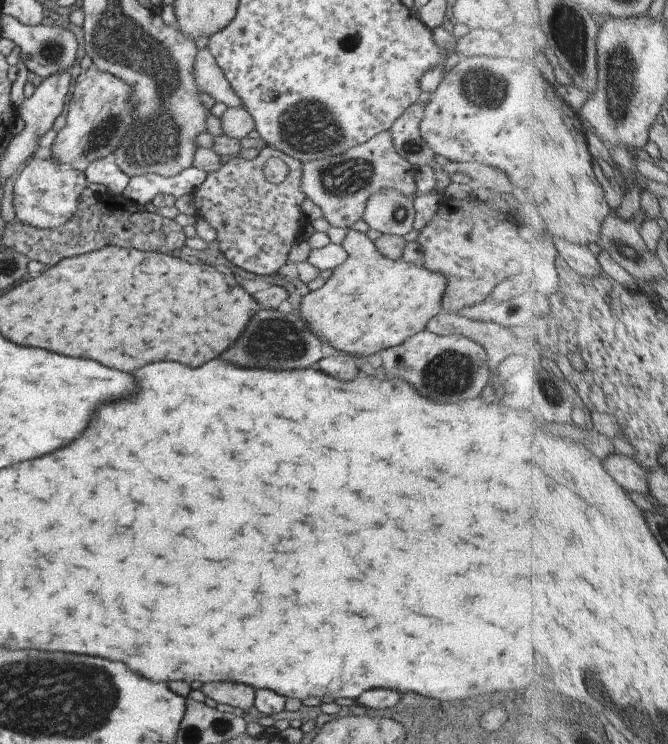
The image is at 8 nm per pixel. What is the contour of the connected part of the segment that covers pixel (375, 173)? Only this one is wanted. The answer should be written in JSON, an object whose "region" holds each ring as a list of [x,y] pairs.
{"region":[[[385,131],[340,155],[302,163],[300,189],[307,199],[319,206],[322,217],[330,226],[347,229],[362,218],[364,204],[370,194],[391,189],[402,195],[417,197],[419,192],[413,182],[414,173],[414,168],[395,154],[391,135]]]}

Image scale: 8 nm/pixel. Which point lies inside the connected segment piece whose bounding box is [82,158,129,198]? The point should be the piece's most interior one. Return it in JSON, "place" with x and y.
{"place":[105,172]}

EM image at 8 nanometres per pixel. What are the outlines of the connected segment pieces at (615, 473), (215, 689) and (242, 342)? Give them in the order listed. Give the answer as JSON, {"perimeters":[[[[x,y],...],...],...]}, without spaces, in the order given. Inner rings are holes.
{"perimeters":[[[[610,454],[603,460],[605,469],[608,473],[619,480],[619,485],[623,489],[643,494],[649,494],[648,474],[649,470],[637,464],[635,459],[624,455]]],[[[209,682],[199,689],[213,702],[228,704],[233,708],[248,710],[253,705],[253,688],[245,684],[233,684],[233,682]]],[[[275,309],[257,310],[255,316],[251,318],[251,324],[247,324],[243,336],[233,344],[221,360],[231,360],[233,364],[239,366],[249,366],[249,368],[307,368],[313,366],[317,360],[327,353],[325,344],[308,330],[301,316],[291,314],[283,315]],[[267,362],[267,364],[259,364]]]]}

